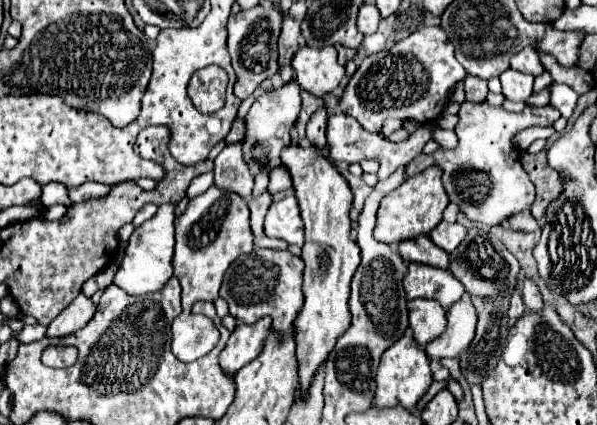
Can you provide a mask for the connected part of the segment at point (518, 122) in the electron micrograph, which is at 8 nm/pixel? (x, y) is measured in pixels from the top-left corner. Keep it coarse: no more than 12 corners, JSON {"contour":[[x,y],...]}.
{"contour":[[460,106],[458,146],[420,154],[450,202],[498,226],[530,208],[534,184],[512,138],[552,126],[552,106]]}

